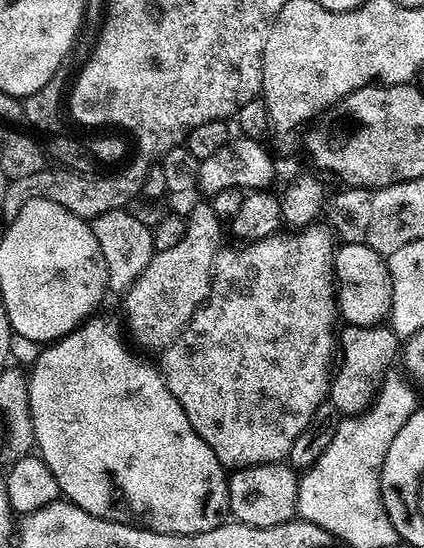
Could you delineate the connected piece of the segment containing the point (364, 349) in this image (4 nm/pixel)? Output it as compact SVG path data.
M389 325L346 326L344 330L339 335L339 362L329 385L328 402L335 405L342 417L350 417L360 415L372 406L382 383L390 374L389 366L392 365L393 358L396 355L398 358L399 340Z

